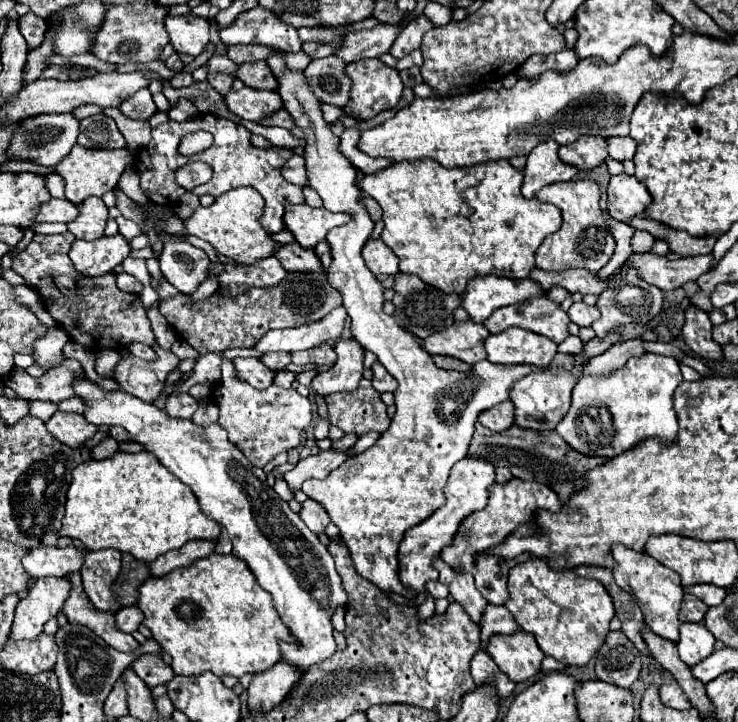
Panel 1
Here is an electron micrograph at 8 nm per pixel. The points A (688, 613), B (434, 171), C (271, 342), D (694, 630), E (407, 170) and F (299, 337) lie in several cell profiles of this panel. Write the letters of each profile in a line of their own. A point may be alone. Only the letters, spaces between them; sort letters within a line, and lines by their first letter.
A
B E
C F
D

